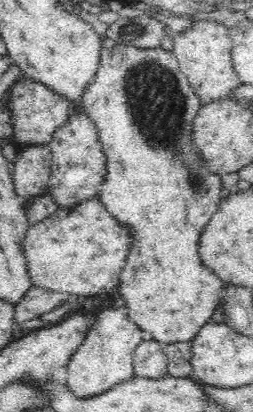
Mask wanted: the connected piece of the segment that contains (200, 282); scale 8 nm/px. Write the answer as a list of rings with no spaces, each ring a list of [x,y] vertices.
[[[116,44],[112,48],[102,48],[100,67],[97,71],[95,80],[86,88],[82,98],[82,106],[84,111],[95,124],[98,130],[99,142],[104,149],[107,171],[105,173],[105,181],[101,185],[101,189],[97,194],[107,211],[117,218],[117,221],[123,226],[129,226],[129,230],[133,233],[133,241],[129,255],[127,255],[125,267],[121,271],[119,293],[125,301],[128,309],[129,319],[139,328],[142,329],[147,337],[157,341],[160,345],[173,344],[178,342],[191,343],[197,336],[197,331],[201,329],[207,322],[211,321],[217,305],[223,298],[223,283],[217,279],[217,275],[213,275],[213,271],[205,267],[205,264],[199,259],[199,237],[201,231],[207,227],[209,219],[213,217],[213,213],[219,207],[221,198],[221,175],[207,170],[207,162],[205,158],[199,154],[199,149],[193,144],[193,125],[197,117],[199,109],[203,104],[198,96],[191,88],[188,78],[181,72],[180,64],[177,62],[175,54],[171,51],[163,50],[161,46],[153,49],[141,49],[129,44]]]

